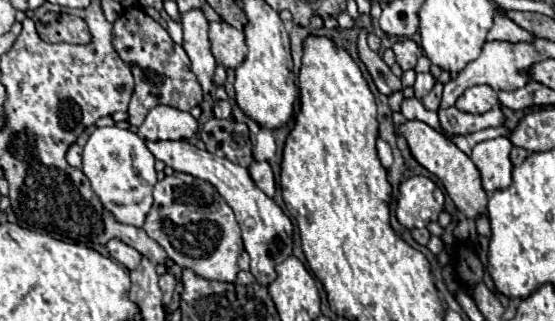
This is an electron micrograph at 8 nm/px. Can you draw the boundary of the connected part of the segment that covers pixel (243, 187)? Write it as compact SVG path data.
M146 141L146 147L150 149L150 153L156 159L164 161L174 171L194 175L194 177L208 181L216 187L216 191L226 199L226 203L232 207L232 211L236 215L236 221L240 223L244 249L250 255L250 273L256 277L256 281L260 285L270 285L276 279L274 267L292 255L294 225L288 219L288 215L264 191L260 191L254 185L248 169L240 167L228 159L216 157L208 151L200 151L198 147L194 147L188 141Z

